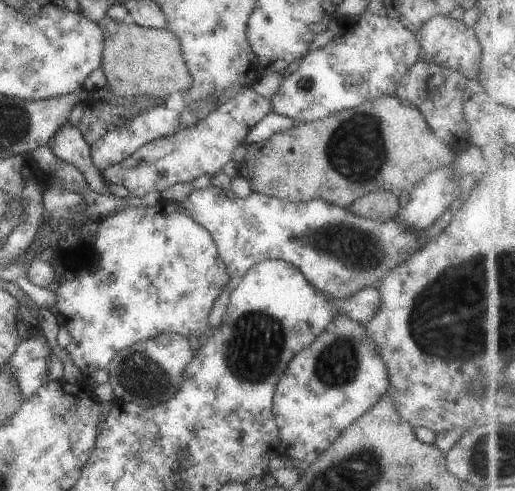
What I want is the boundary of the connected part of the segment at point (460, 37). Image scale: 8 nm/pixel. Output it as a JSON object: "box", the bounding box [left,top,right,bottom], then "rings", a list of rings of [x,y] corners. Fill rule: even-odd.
{"box":[414,16,480,82],"rings":[[[433,16],[414,33],[419,46],[419,59],[450,70],[453,70],[469,82],[477,78],[477,64],[479,64],[480,48],[474,31],[467,24],[459,20],[451,20],[443,16]]]}

